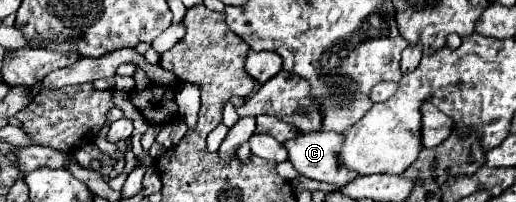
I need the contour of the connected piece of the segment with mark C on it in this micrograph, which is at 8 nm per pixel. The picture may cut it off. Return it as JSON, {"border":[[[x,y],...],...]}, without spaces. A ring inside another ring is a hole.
{"border":[[[297,133],[297,137],[285,141],[289,161],[299,171],[299,175],[333,183],[345,185],[345,181],[355,179],[357,173],[351,173],[339,165],[337,153],[341,149],[343,135],[337,133]]]}

